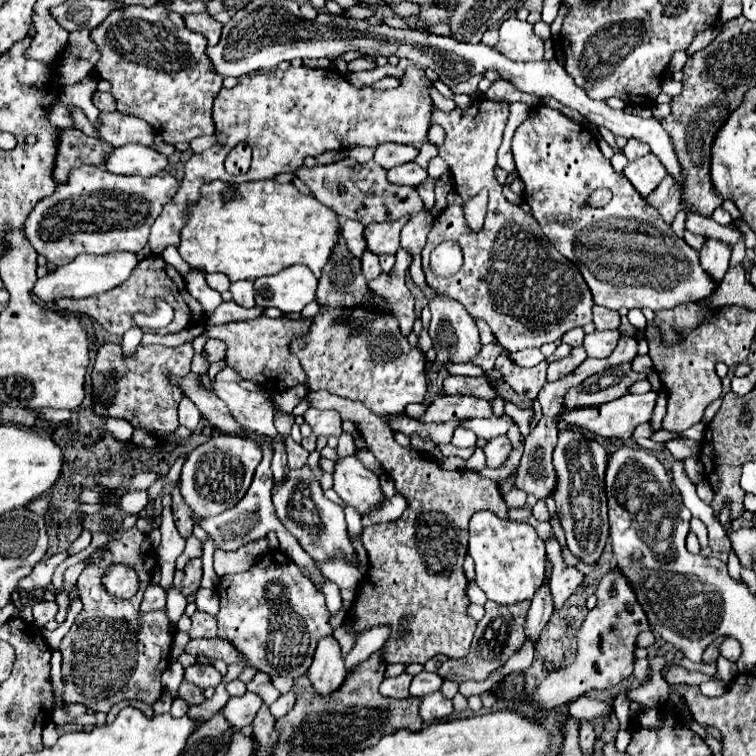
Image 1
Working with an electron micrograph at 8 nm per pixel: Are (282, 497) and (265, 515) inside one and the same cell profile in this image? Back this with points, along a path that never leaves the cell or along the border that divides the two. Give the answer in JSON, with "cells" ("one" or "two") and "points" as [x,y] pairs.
{"cells":"two","points":[[275,484],[272,491],[272,499],[278,519],[295,536],[301,548],[317,562]]}

